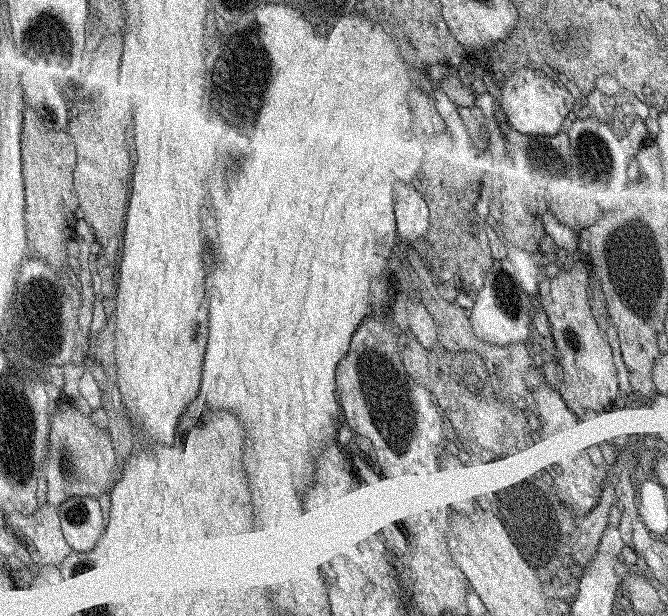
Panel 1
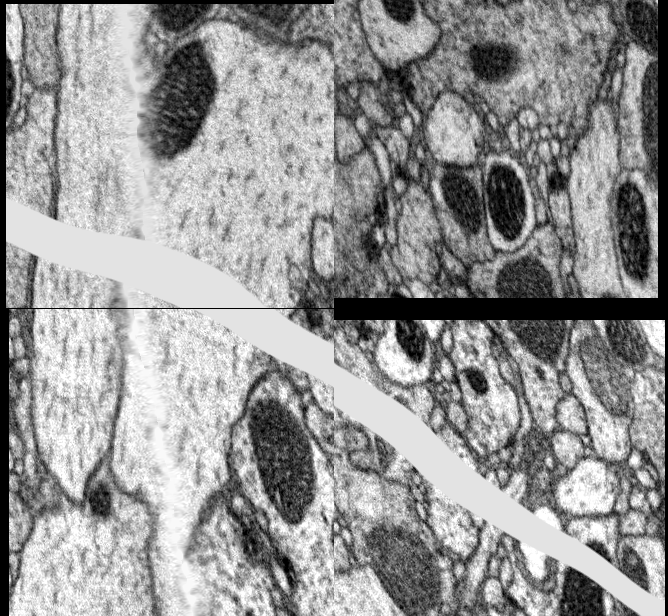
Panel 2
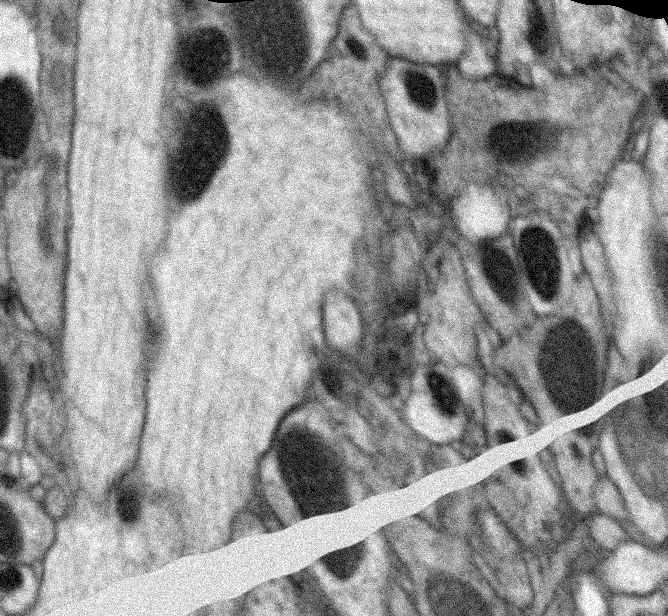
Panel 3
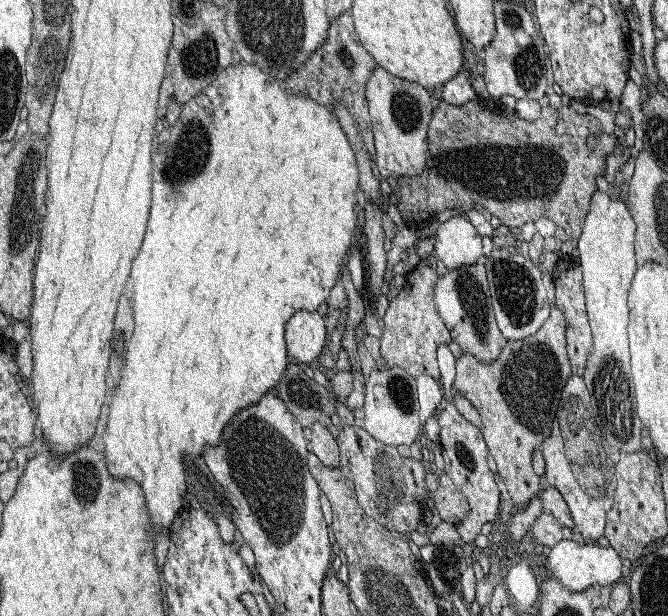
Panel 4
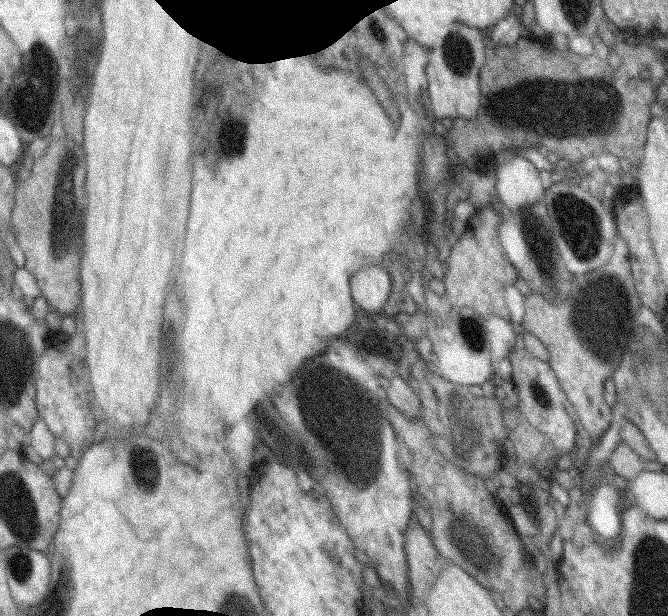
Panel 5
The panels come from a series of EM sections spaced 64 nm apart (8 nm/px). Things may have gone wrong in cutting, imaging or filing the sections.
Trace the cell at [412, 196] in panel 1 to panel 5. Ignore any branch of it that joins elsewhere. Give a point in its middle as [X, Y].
[371, 286]

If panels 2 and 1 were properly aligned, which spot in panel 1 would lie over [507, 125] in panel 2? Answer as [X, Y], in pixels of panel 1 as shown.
[591, 95]

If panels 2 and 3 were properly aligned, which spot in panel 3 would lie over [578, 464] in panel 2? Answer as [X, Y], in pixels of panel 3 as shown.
[616, 546]

